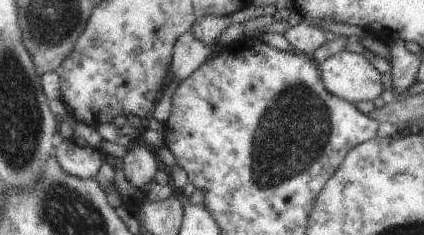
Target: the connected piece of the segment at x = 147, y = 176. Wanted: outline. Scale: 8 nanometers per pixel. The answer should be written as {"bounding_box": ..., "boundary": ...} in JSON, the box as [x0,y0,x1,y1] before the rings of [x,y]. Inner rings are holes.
{"bounding_box":[121,147,157,190],"boundary":[[[133,147],[121,158],[122,171],[125,179],[140,190],[152,181],[157,169],[157,161],[153,153],[145,147]]]}

